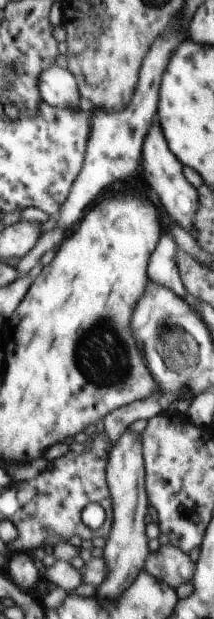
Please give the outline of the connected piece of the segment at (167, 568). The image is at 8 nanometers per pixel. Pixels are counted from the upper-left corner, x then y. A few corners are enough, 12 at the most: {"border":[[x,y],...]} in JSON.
{"border":[[170,543],[150,553],[146,568],[176,589],[196,563]]}

